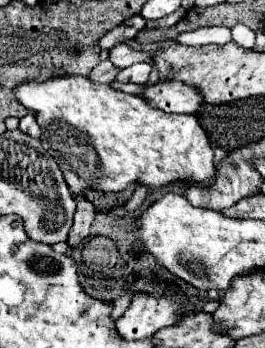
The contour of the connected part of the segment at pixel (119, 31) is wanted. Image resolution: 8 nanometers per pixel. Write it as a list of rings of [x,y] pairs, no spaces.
[[[119,24],[119,26],[113,28],[111,32],[107,32],[107,36],[103,36],[101,40],[97,40],[97,46],[109,50],[111,46],[121,44],[121,42],[125,42],[125,40],[129,40],[129,38],[135,38],[135,36],[137,36],[137,30],[135,30],[135,28],[129,28],[129,26],[125,26],[125,24]]]

